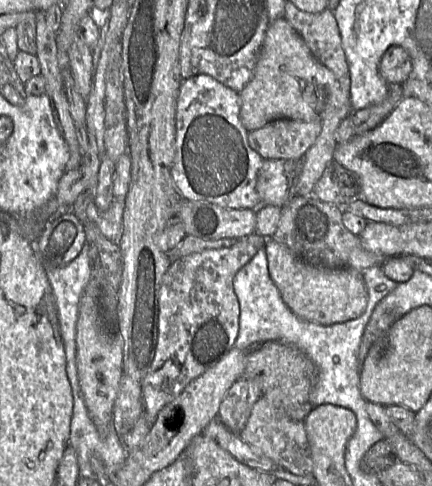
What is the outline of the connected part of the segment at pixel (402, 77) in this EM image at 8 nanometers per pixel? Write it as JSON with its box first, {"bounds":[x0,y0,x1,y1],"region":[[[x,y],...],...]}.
{"bounds":[379,47,412,86],"region":[[[389,47],[379,63],[379,72],[383,79],[392,86],[401,86],[412,73],[412,61],[409,53],[402,47]]]}

